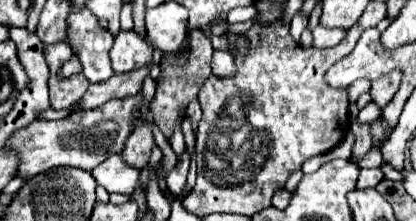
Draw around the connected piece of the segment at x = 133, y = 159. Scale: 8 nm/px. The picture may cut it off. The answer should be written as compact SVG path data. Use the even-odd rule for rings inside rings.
M135 124L131 136L125 142L125 148L121 152L121 158L125 164L129 164L131 168L141 170L147 162L149 162L149 154L151 154L151 146L155 144L153 140L153 132L149 124Z

